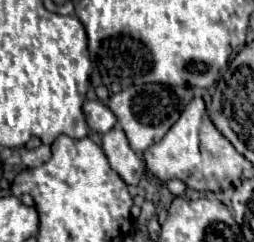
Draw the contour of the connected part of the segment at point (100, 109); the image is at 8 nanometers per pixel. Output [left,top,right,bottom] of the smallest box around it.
[82,101,116,133]

